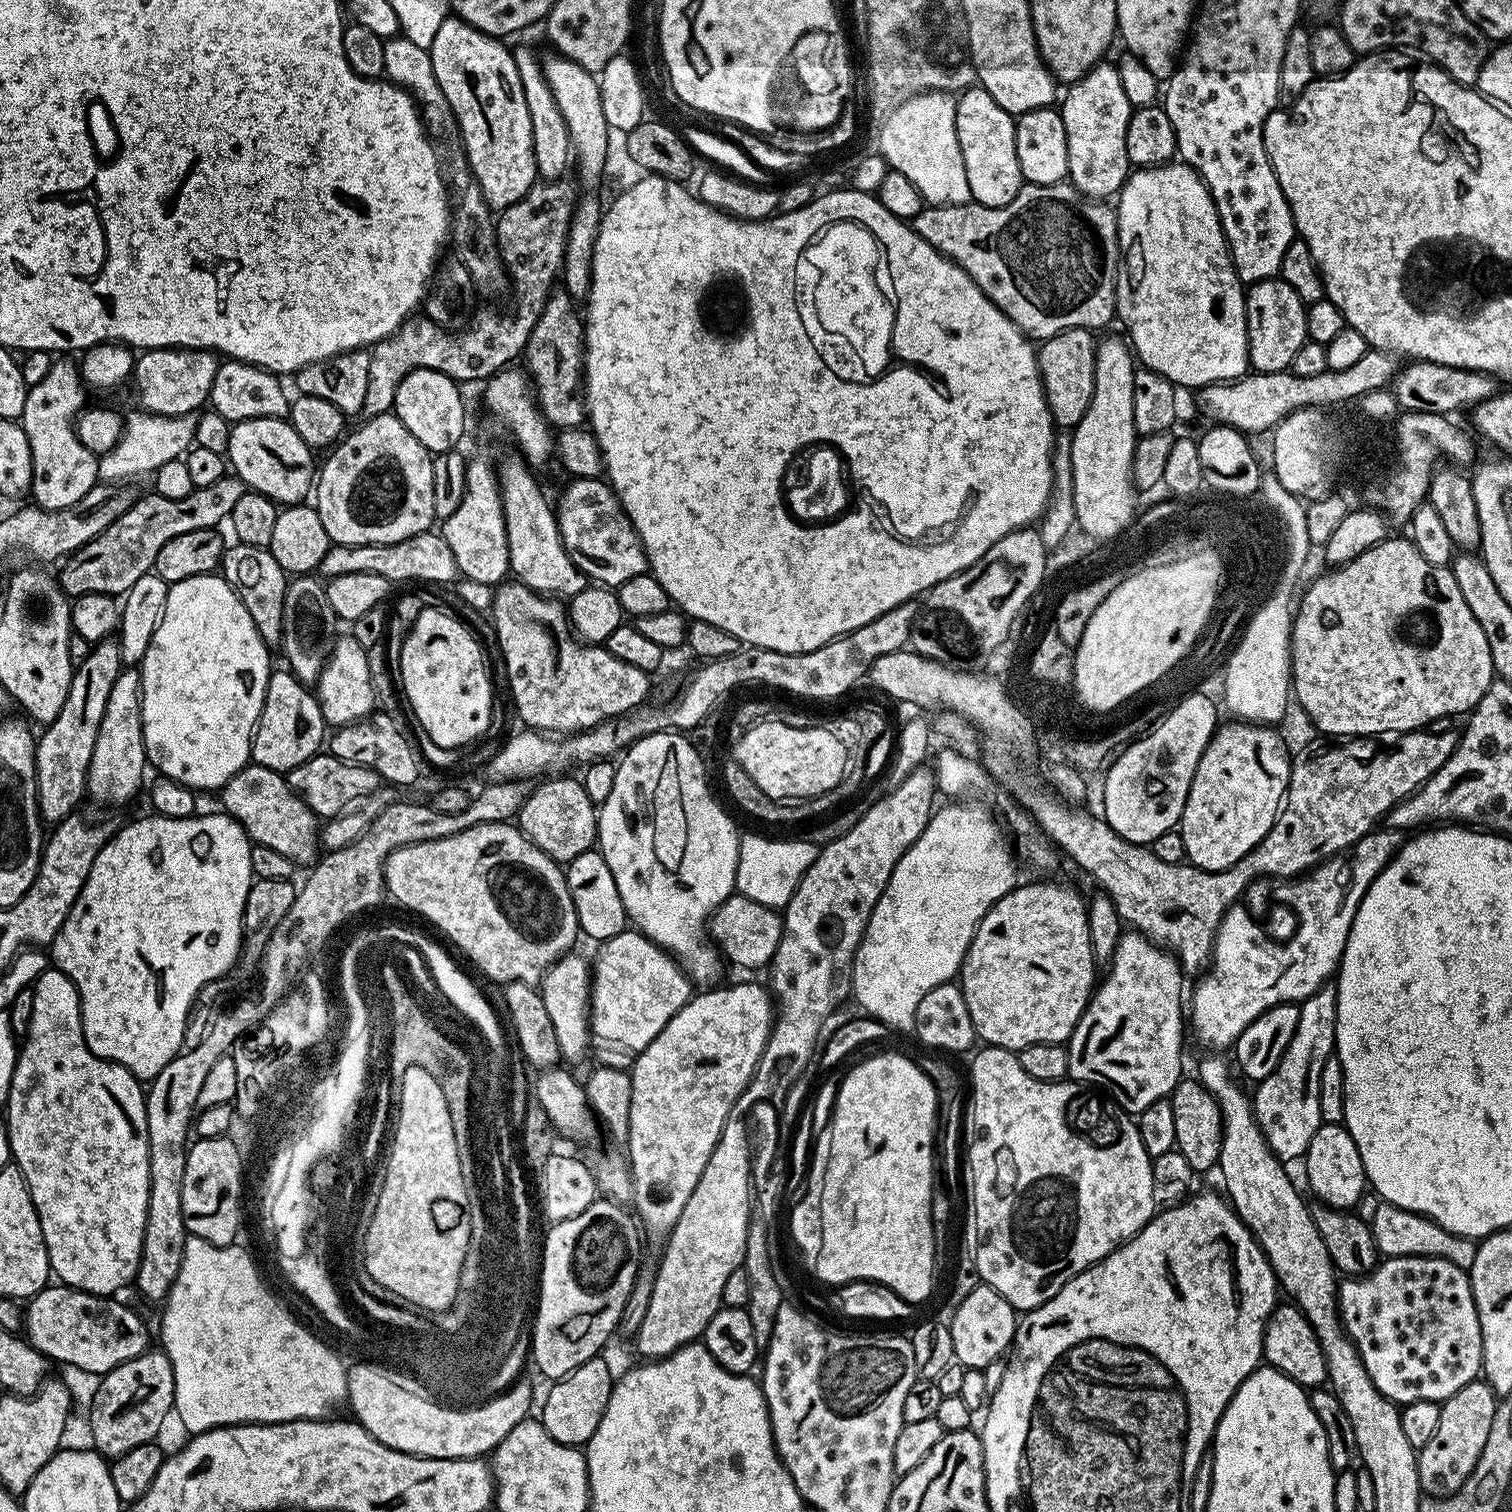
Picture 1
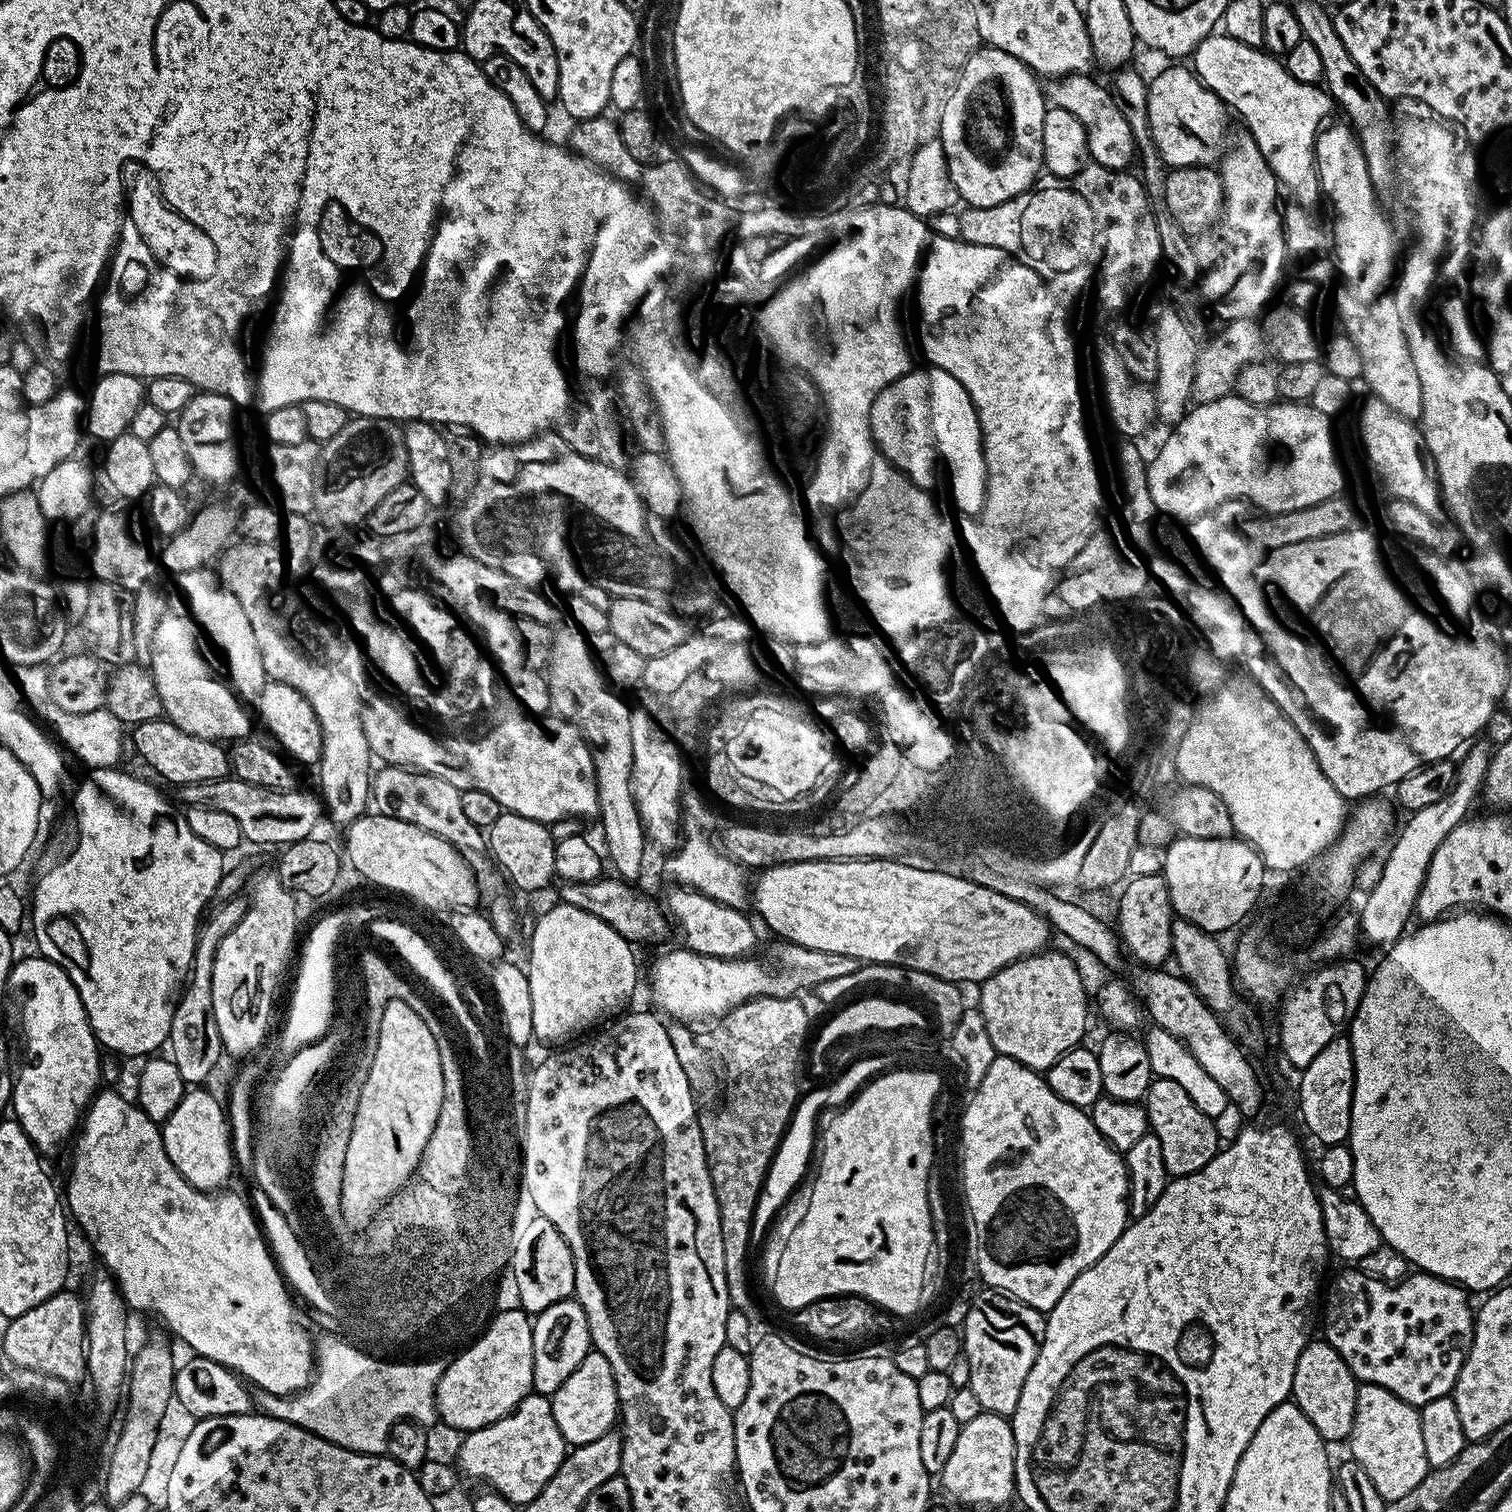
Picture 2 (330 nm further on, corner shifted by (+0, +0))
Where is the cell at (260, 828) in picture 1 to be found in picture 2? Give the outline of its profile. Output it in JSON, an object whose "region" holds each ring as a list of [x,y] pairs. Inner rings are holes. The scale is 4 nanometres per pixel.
{"region":[[[167,718],[135,725],[130,732],[130,744],[162,779],[169,780],[173,786],[214,782],[225,779],[230,772],[230,752],[223,743],[186,734],[186,730]]]}

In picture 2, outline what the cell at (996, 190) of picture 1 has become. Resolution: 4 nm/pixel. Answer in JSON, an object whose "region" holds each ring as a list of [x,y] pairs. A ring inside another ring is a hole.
{"region":[[[991,46],[977,48],[960,71],[950,98],[946,98],[946,110],[942,110],[938,139],[946,154],[950,182],[954,182],[965,205],[974,208],[998,206],[1037,183],[1036,175],[1044,168],[1042,122],[1046,111],[1046,92],[1036,83],[1038,77],[1031,68],[1018,58]]]}

